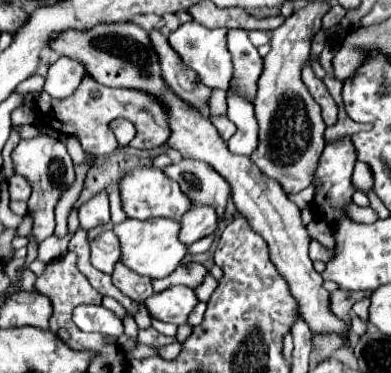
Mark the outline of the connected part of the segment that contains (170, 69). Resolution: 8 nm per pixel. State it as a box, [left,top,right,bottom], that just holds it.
[149,29,211,109]

